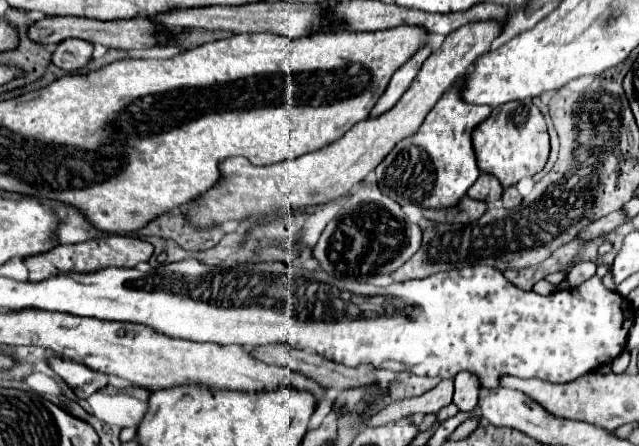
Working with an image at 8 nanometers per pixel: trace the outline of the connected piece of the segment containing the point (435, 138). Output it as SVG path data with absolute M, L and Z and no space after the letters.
M457 86L447 90L425 116L421 128L413 136L397 142L387 158L375 168L381 192L401 206L403 202L423 210L455 206L481 174L471 146L471 130L491 114L491 108L469 106L459 98L457 90Z

